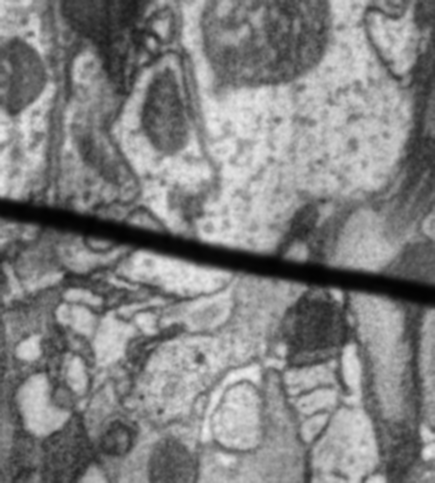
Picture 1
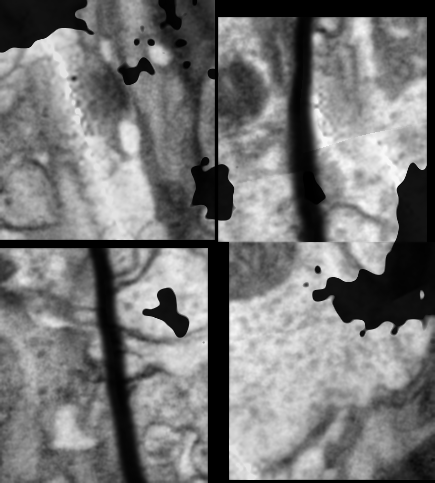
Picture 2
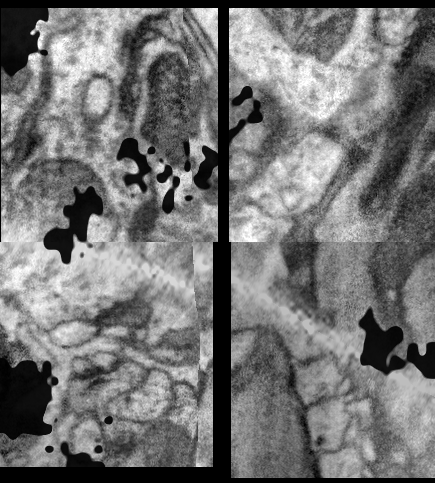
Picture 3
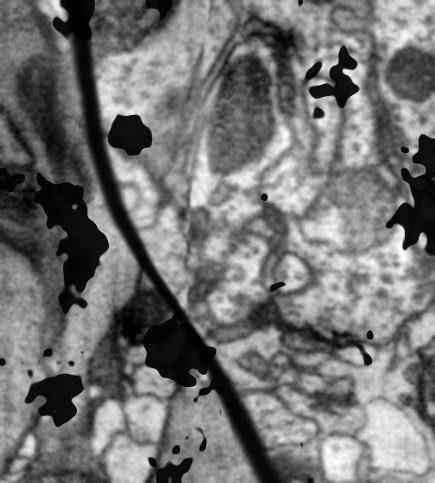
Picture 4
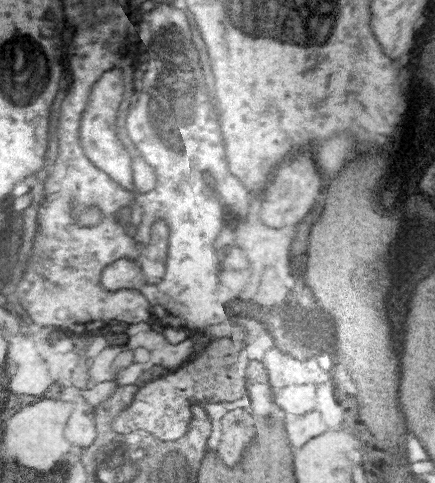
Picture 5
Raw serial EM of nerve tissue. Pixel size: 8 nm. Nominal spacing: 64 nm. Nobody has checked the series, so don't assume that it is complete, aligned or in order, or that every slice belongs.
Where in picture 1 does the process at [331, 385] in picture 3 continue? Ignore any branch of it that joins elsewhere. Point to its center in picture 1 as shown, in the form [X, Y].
[316, 402]

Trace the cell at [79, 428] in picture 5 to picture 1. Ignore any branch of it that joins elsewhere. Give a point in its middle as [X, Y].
[77, 374]

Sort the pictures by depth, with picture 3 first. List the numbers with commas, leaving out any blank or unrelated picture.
3, 4, 5, 1, 2

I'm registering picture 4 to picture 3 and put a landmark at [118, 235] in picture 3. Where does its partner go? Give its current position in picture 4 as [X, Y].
[294, 237]

